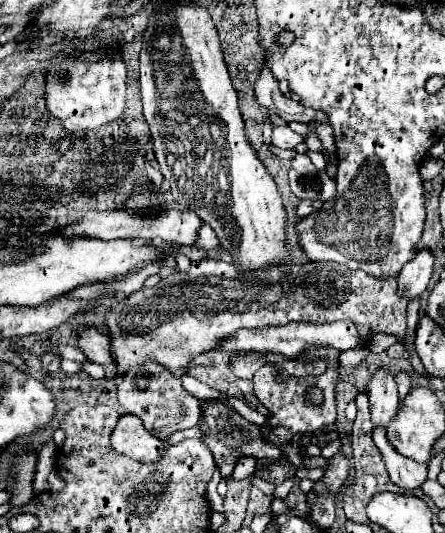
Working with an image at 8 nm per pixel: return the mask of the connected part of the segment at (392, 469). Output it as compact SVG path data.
M374 429L374 443L384 457L386 469L388 469L394 485L398 485L402 489L420 489L422 487L422 483L426 481L426 475L428 475L426 465L408 461L408 457L402 457L400 453L396 453L394 447L390 447L384 429Z

